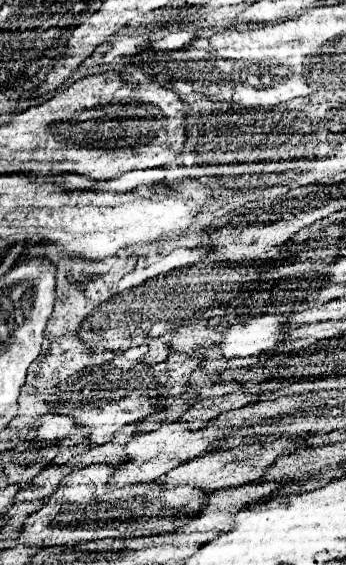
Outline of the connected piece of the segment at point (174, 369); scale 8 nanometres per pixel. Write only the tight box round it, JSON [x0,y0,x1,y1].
[166,353,202,397]

